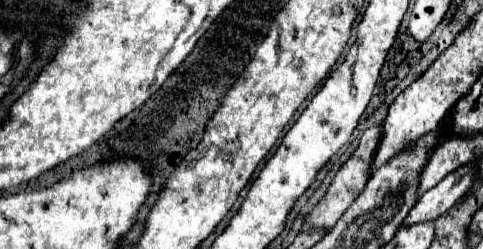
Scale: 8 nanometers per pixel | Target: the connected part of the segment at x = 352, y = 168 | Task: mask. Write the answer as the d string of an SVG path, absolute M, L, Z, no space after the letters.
M382 124L378 126L372 126L368 128L362 138L360 138L360 144L358 148L354 150L354 154L348 158L348 162L338 170L334 182L330 184L328 192L324 194L324 198L314 206L312 214L306 216L304 224L310 228L332 228L336 224L336 220L344 214L344 210L354 202L354 198L358 198L358 194L364 190L368 178L370 178L370 170L372 170L372 162L374 162L374 154L376 154L376 148L378 148L378 138L382 138Z

